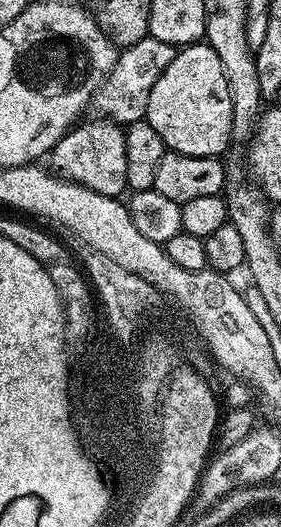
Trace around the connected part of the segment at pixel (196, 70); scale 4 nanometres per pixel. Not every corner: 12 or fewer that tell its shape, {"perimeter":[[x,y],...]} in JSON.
{"perimeter":[[206,42],[181,47],[150,90],[165,149],[223,157],[232,95]]}

